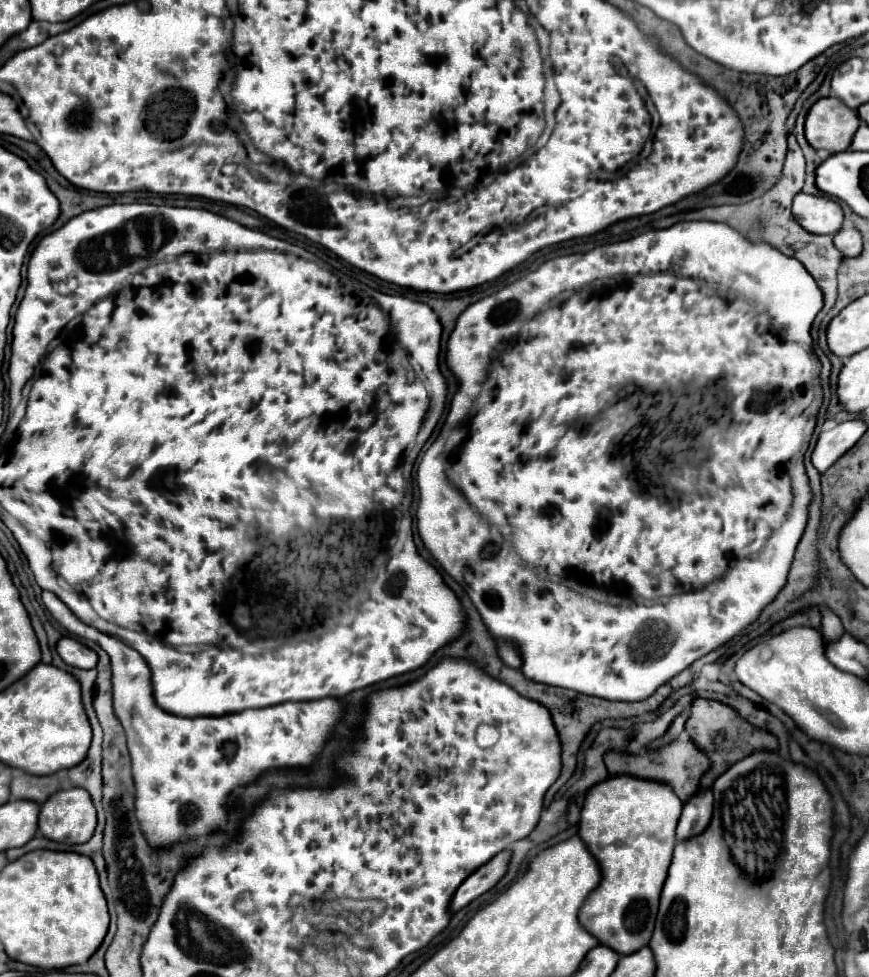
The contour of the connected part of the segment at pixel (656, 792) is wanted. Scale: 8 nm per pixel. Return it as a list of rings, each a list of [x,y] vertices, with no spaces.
[[[629,774],[609,776],[585,794],[579,836],[599,860],[603,880],[583,904],[579,922],[619,954],[637,952],[651,940],[661,888],[677,844],[675,828],[681,806],[671,786]]]

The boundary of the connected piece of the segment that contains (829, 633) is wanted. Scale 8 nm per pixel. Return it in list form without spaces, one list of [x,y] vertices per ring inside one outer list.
[[[821,608],[821,632],[827,638],[827,642],[833,642],[833,640],[841,638],[841,634],[845,632],[839,616],[829,608]]]

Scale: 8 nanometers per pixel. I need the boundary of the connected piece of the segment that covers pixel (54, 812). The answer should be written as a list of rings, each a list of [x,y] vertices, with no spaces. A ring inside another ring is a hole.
[[[83,788],[59,790],[41,806],[39,830],[49,840],[83,844],[93,836],[95,826],[95,806]]]

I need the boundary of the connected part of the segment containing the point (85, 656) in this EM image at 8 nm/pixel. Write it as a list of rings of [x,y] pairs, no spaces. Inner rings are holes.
[[[61,638],[61,640],[57,642],[57,652],[59,652],[61,660],[63,660],[67,666],[83,668],[83,670],[95,668],[97,654],[95,654],[93,650],[89,650],[87,646],[83,646],[81,642],[73,640],[73,638]]]

